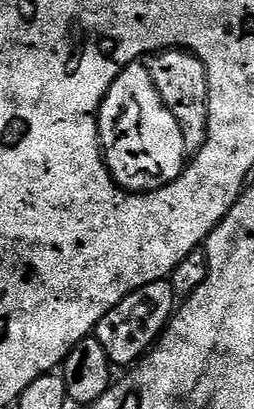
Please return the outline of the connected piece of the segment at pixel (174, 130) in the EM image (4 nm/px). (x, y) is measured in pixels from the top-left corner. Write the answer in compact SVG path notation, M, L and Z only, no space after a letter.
M145 62L128 65L112 81L97 116L106 168L120 187L135 193L155 191L182 175L188 162L184 135L176 117L161 99Z

